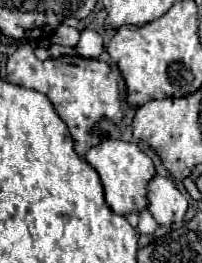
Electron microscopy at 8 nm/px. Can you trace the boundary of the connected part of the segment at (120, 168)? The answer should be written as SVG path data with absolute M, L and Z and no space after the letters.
M105 138L87 150L85 160L99 172L99 178L105 188L105 200L115 214L127 216L129 212L141 212L147 206L145 190L147 182L155 176L155 166L151 158L137 144Z

